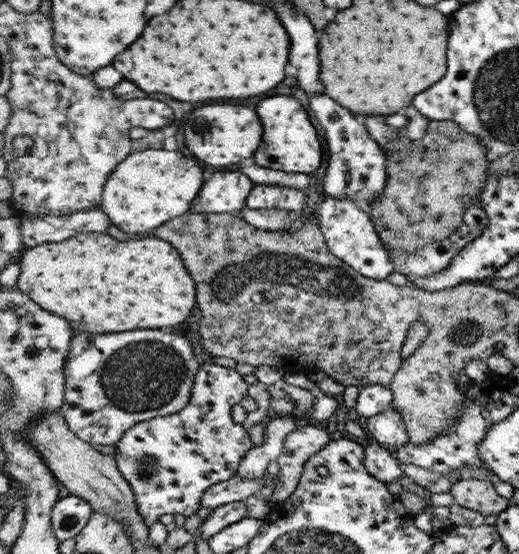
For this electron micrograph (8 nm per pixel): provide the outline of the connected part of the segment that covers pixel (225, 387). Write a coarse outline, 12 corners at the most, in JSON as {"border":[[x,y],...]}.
{"border":[[205,363],[184,411],[116,446],[149,527],[203,509],[253,450],[238,371]]}

